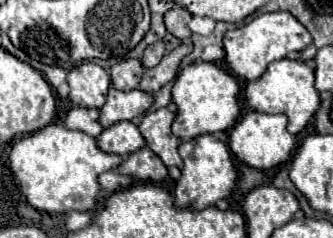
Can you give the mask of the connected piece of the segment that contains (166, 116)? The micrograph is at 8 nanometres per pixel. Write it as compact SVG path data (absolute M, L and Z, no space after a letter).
M160 108L156 112L146 112L138 124L140 134L146 140L146 146L158 154L164 166L182 166L182 158L178 156L176 148L180 140L172 134L170 124L174 120L174 112L170 108Z

